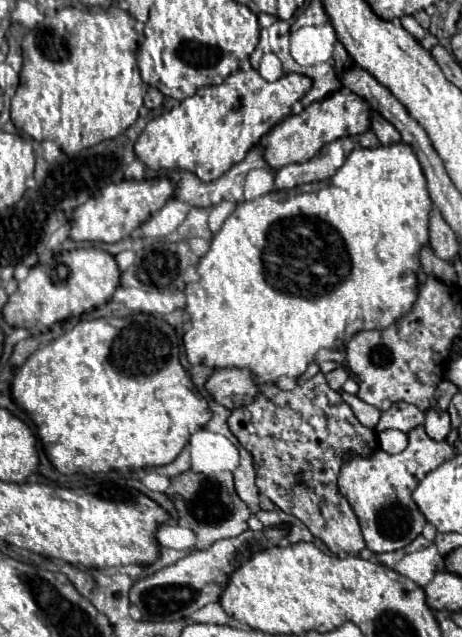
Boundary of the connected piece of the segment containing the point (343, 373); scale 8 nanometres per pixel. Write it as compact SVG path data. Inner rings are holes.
M340 365L340 367L336 367L334 371L326 373L326 381L328 381L328 385L330 385L334 391L340 391L346 379L348 379L348 369L346 369L344 365Z

